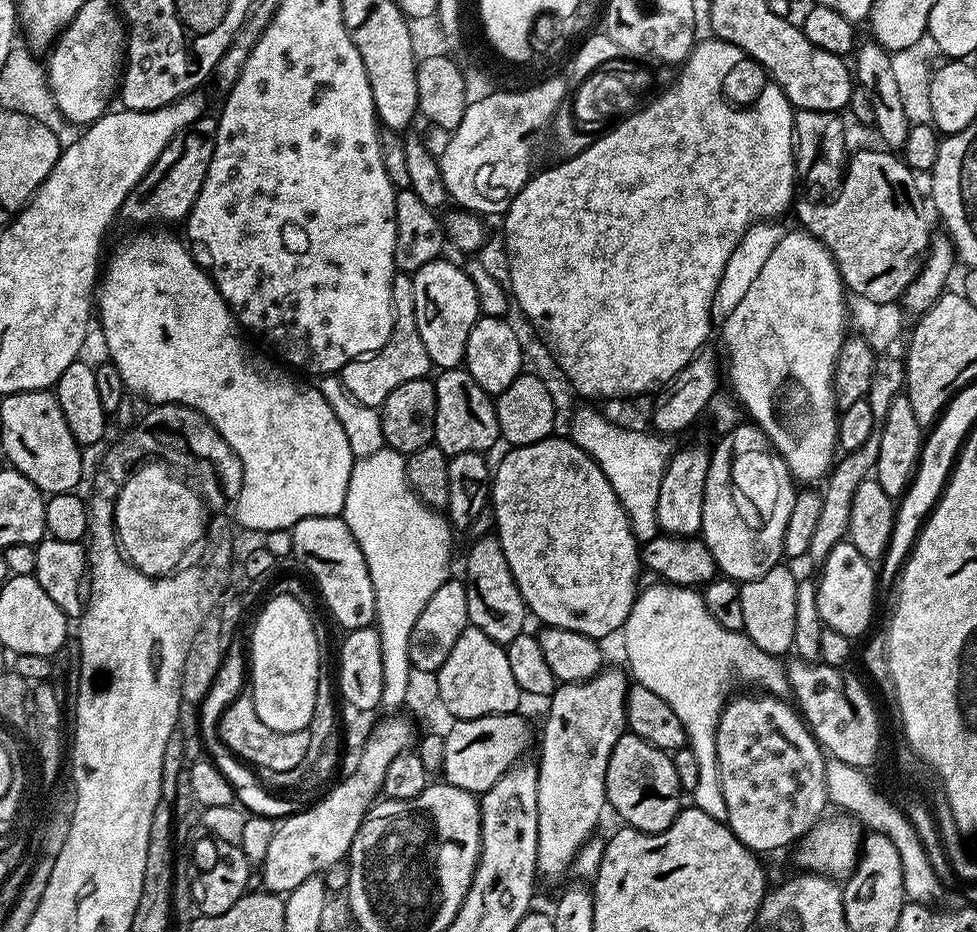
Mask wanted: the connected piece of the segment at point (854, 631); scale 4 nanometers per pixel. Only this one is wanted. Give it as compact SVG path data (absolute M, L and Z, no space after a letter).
M845 538L830 550L830 554L819 565L820 576L816 586L818 598L818 614L822 622L829 628L838 630L838 634L846 634L857 638L868 628L868 611L872 608L872 592L868 589L868 580L876 576L873 561L858 554L858 546Z

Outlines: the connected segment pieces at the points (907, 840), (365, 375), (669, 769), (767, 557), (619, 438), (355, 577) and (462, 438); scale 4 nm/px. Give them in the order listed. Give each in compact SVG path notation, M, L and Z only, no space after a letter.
M829 759L824 765L826 774L826 790L828 802L833 809L843 810L855 818L868 832L886 834L890 842L898 849L898 858L902 858L902 882L904 894L909 901L918 904L928 904L942 891L938 874L934 874L934 866L930 866L930 858L908 820L907 811L903 807L891 804L878 789L872 785L869 773L862 768L855 768L841 760Z
M397 272L392 278L392 333L382 346L382 350L358 360L351 360L339 370L342 386L358 402L379 409L390 390L398 390L402 382L414 382L414 378L425 378L434 365L426 346L422 346L422 334L418 334L418 318L414 314L414 286L412 276L406 272Z
M625 731L614 750L610 750L610 762L606 766L606 804L621 816L629 828L643 832L661 832L674 822L682 807L682 789L678 782L678 770L674 770L671 755L633 732Z
M751 422L740 423L733 432L727 432L715 442L716 449L711 449L708 461L706 494L702 506L700 532L704 545L710 550L717 569L727 579L743 582L762 578L762 574L777 567L784 556L786 524L790 522L790 510L794 510L794 498L797 494L792 473L788 471L775 448L768 443L768 437Z
M580 408L573 414L570 438L599 466L602 474L606 474L618 502L632 524L632 533L637 541L643 542L657 536L658 490L662 490L662 478L672 459L673 445L668 445L663 435L648 430L640 432L623 429L608 421L603 411L596 409L595 412L592 408Z
M343 515L302 518L302 522L295 524L290 531L292 556L300 559L308 567L309 574L316 579L315 587L318 589L319 599L323 607L324 604L328 607L329 614L344 630L373 627L376 603L374 586L370 582L370 570L354 534L350 534L350 526L346 526Z
M463 367L445 368L439 373L439 375L440 377L435 377L434 380L436 386L436 421L434 422L434 434L436 435L436 438L434 443L436 447L441 448L441 450L445 452L450 458L457 456L458 454L466 454L467 452L487 453L489 451L488 448L494 447L496 440L498 444L498 441L501 439L500 427L498 426L498 414L496 413L496 406L493 397L486 390L482 390L482 386L478 386L478 382L474 382L474 378Z

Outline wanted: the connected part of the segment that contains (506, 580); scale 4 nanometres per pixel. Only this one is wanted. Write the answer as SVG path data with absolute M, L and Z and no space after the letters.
M489 534L480 539L473 539L470 545L472 545L472 549L469 550L468 561L464 564L465 570L468 571L468 576L466 575L466 587L468 590L466 610L468 611L469 625L482 630L482 634L486 634L486 638L507 646L510 642L514 642L514 638L518 638L520 632L525 631L524 619L529 619L529 610L524 604L518 586L514 582L510 562L506 562L506 554L502 550L499 539L495 535Z

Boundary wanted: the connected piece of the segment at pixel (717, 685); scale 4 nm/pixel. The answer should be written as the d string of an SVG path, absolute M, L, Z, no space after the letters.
M667 582L654 583L656 584L639 591L622 629L624 652L631 670L629 673L637 683L658 694L674 710L674 714L678 714L688 734L687 747L694 750L694 759L698 761L698 786L690 794L691 803L702 810L702 814L710 814L710 818L715 820L727 821L726 798L722 798L722 782L716 757L716 727L733 691L734 676L746 684L758 684L762 687L759 689L771 695L783 697L791 691L787 667L779 657L759 650L743 632L726 630L719 625L710 610L706 609L703 595L697 589Z

